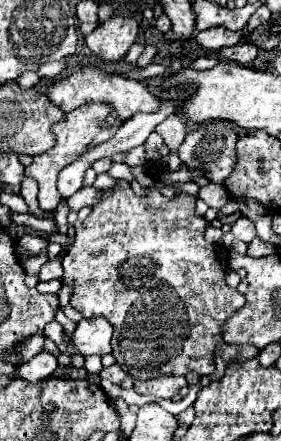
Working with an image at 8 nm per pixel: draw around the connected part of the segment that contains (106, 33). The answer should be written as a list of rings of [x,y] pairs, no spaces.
[[[109,18],[85,36],[87,48],[101,62],[121,60],[137,38],[137,22],[131,18]]]

